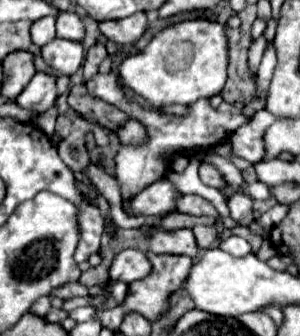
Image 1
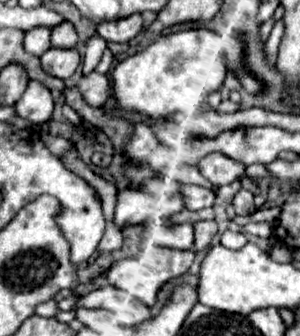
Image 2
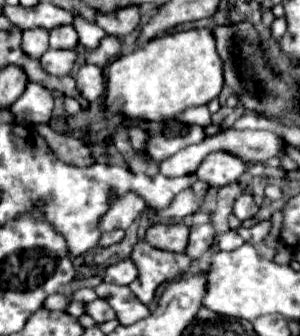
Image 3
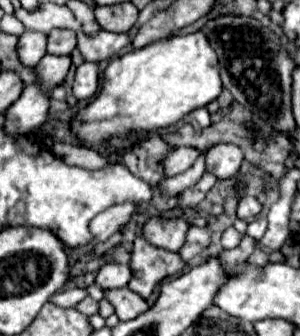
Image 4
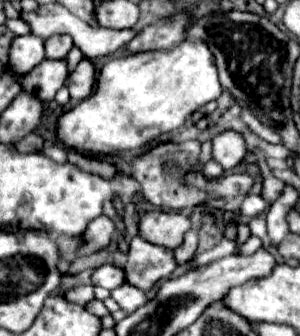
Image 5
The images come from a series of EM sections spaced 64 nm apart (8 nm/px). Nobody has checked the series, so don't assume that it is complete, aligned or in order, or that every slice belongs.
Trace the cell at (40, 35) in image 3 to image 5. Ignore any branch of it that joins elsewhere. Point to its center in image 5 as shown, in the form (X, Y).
(27, 52)

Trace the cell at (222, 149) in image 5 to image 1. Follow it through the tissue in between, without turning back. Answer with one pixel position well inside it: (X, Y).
(211, 177)

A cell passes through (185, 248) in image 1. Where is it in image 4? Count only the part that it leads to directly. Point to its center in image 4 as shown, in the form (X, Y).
(167, 234)

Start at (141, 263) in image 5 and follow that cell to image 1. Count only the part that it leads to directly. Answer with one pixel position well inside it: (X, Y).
(150, 296)

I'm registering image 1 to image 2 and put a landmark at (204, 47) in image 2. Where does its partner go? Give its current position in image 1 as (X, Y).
(204, 42)

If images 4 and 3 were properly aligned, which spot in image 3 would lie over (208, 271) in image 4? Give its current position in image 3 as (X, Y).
(208, 271)

